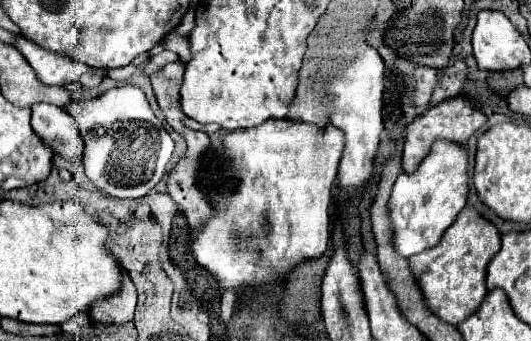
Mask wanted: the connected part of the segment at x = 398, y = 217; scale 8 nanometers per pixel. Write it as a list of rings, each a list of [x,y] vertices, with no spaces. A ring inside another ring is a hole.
[[[433,143],[429,155],[411,175],[401,173],[397,177],[387,203],[397,255],[411,257],[435,247],[445,229],[455,221],[457,213],[465,207],[467,191],[467,151],[455,143]]]

